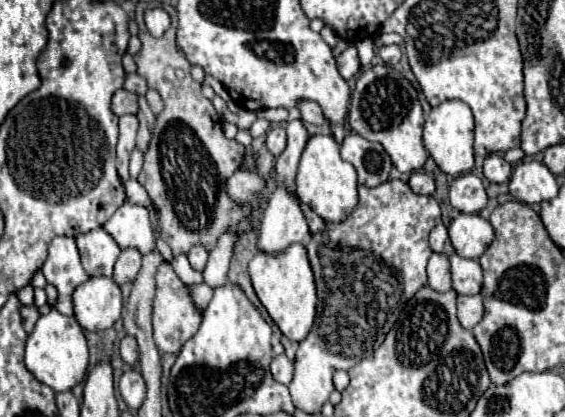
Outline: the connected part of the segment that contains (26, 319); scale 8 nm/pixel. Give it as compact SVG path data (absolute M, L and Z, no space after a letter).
M22 306L22 308L20 308L20 314L22 314L24 330L30 334L30 332L32 332L32 328L34 328L34 324L36 324L36 320L40 318L38 308L36 308L36 306Z

